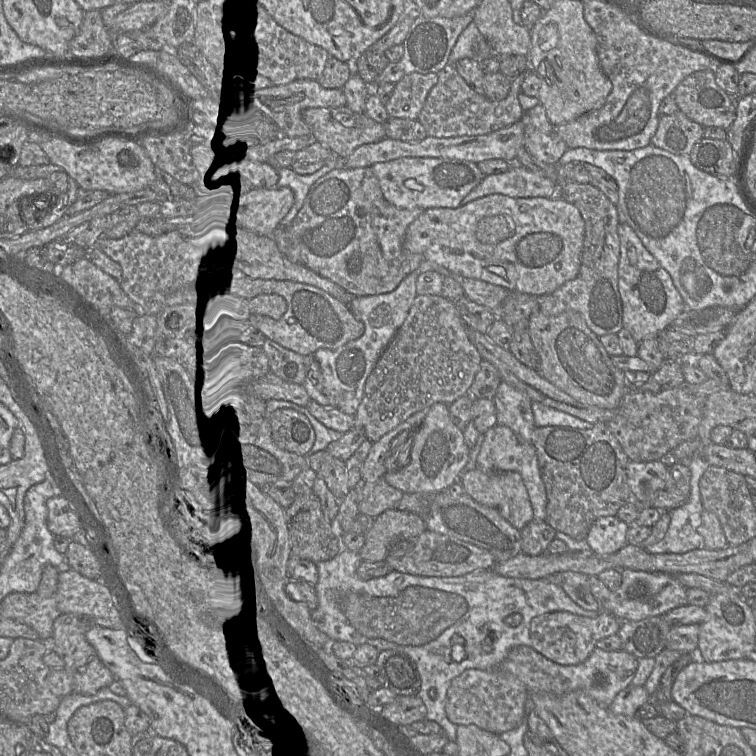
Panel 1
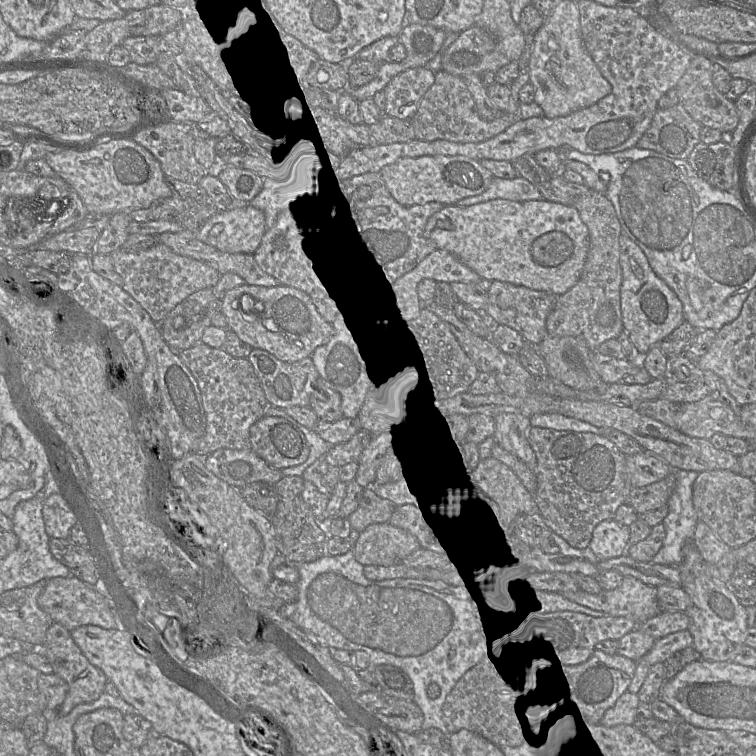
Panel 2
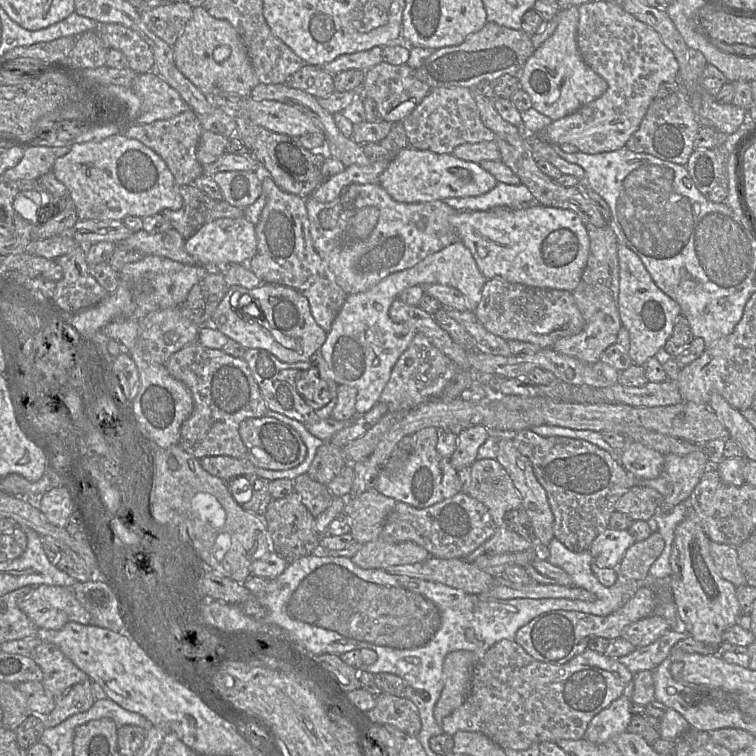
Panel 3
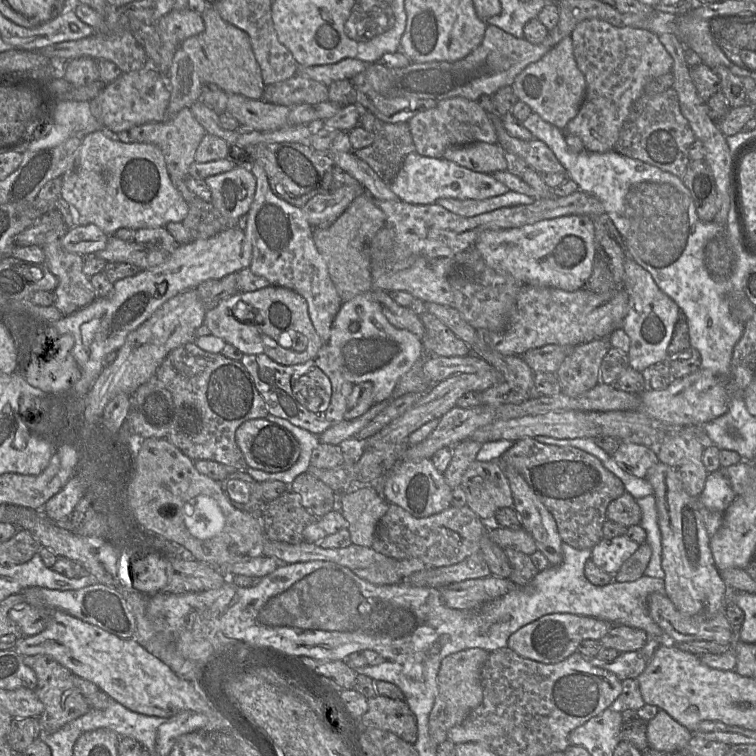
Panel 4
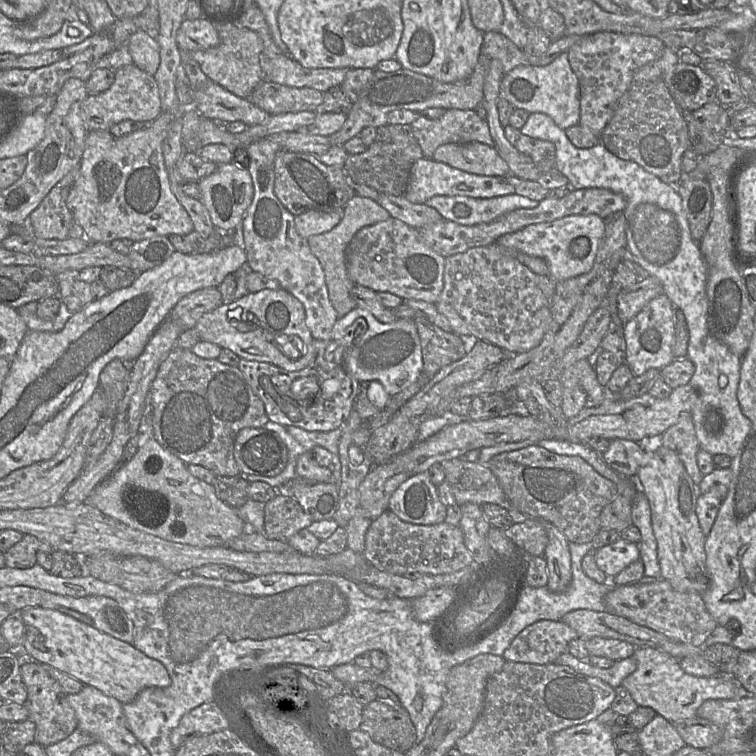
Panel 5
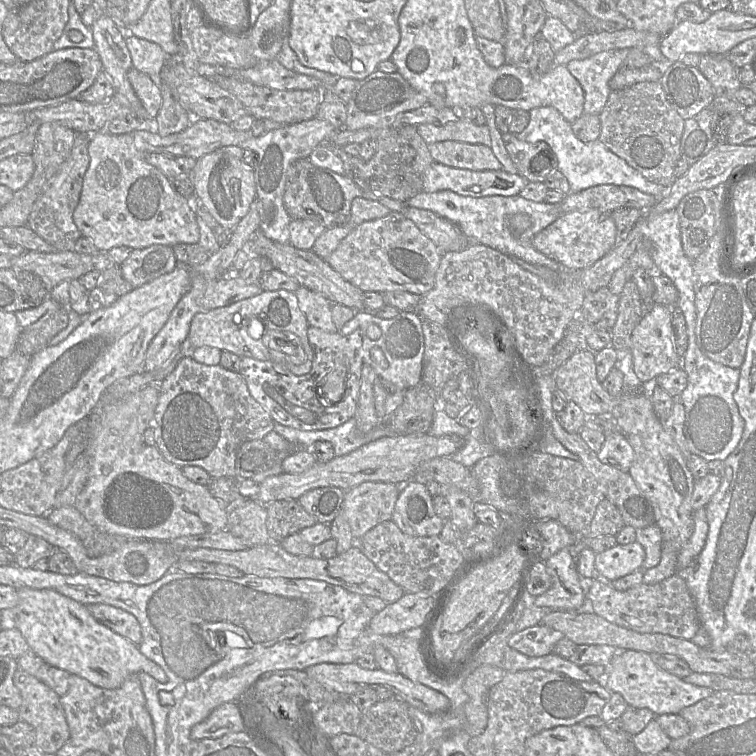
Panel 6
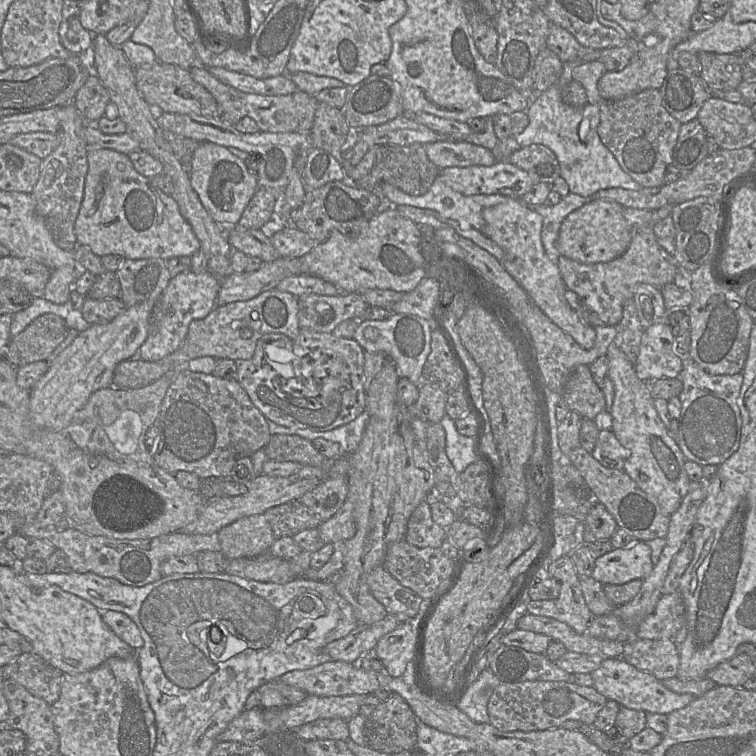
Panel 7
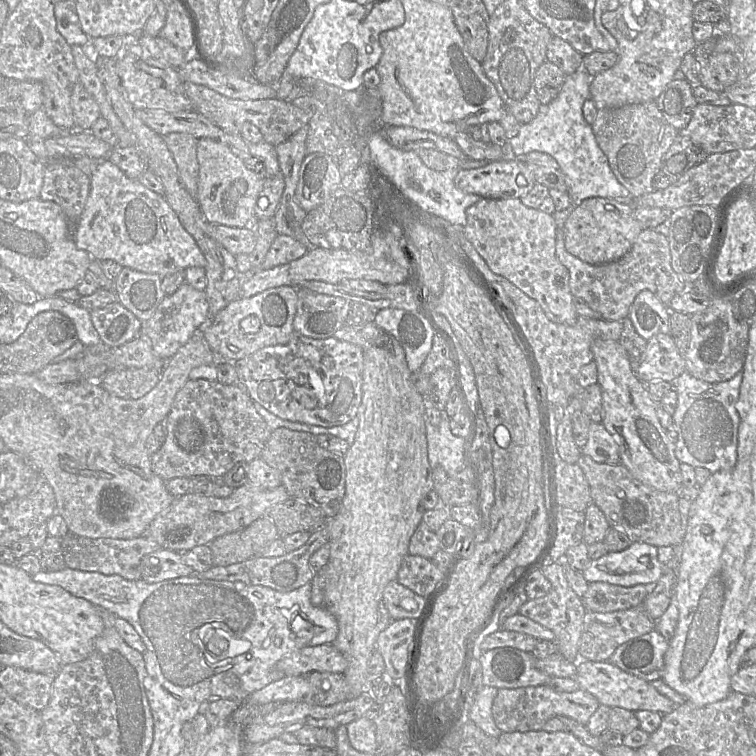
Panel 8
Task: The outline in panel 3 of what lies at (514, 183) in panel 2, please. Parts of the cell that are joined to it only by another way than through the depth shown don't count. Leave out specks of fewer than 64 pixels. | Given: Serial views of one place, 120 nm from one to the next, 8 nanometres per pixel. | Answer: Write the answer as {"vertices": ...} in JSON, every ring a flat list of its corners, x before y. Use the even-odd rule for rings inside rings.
{"vertices":[[498,182,489,192,480,196,448,198,443,200,456,211,486,211,496,207,523,207,534,203,534,197,524,185]]}

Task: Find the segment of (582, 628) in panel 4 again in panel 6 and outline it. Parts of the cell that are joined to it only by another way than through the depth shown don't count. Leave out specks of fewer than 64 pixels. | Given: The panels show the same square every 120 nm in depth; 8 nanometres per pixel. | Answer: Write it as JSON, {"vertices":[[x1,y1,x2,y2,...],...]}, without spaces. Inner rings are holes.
{"vertices":[[537,624,513,633,508,645,527,656,541,657,553,653,555,645,564,637,561,631]]}

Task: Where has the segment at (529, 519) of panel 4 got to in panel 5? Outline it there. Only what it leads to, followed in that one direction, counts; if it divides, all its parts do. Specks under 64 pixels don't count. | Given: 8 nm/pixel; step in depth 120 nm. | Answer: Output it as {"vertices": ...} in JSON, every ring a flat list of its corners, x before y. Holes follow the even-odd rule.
{"vertices":[[544,519,537,520,541,521,548,536,548,543,543,554,547,564,547,587,552,592,563,592,572,580,569,541,552,523]]}

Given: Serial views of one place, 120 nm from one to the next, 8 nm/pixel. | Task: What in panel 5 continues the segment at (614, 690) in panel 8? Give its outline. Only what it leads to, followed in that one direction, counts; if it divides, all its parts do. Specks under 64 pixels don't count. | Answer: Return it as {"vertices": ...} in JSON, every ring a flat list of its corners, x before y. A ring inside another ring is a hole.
{"vertices":[[649,646,635,647,632,657,637,663,637,669,622,681,622,685,639,706,654,709,671,723,697,716,698,708,706,700,736,699,753,695,735,678,697,677,688,674,681,668,679,659]]}

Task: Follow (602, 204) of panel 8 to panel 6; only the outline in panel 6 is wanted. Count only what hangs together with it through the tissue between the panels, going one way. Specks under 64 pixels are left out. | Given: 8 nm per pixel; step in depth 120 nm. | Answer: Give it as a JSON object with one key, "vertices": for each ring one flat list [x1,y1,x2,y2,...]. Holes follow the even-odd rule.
{"vertices":[[597,209,574,211,561,215,537,233,532,244,539,252,554,258,567,268,589,268,615,246,616,225,610,212]]}

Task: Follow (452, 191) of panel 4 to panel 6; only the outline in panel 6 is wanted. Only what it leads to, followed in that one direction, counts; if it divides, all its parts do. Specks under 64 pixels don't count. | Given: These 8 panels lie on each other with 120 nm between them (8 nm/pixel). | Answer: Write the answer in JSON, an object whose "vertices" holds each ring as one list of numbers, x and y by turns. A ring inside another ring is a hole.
{"vertices":[[433,162,426,170,423,192,450,190,462,196,516,196,529,183,519,174,505,170,472,171]]}

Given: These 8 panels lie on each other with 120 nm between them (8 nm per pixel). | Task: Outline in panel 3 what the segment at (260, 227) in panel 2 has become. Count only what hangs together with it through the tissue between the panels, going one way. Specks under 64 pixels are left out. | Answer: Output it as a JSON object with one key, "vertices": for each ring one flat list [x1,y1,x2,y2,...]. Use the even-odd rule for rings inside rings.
{"vertices":[[246,217,219,218,204,224,185,240,186,251,197,265,207,269,225,269,229,265,247,264,257,250,255,224]]}

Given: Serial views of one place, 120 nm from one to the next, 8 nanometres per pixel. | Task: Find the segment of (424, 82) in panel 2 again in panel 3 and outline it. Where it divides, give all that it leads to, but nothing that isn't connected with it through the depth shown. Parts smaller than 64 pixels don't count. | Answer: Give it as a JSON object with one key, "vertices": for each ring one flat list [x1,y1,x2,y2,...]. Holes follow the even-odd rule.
{"vertices":[[382,61,365,71,360,95,375,102,382,120,399,123,421,103,430,90,426,83,417,78,415,69,407,64,391,65]]}

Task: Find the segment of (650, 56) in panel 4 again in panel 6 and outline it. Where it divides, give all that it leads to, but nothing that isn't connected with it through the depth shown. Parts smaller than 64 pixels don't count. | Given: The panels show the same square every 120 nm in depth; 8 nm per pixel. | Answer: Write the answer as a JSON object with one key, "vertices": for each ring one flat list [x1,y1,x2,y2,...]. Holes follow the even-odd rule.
{"vertices":[[622,48,597,53,567,64,569,72,584,91,584,113,600,115,611,93,609,81,620,70,629,49]]}

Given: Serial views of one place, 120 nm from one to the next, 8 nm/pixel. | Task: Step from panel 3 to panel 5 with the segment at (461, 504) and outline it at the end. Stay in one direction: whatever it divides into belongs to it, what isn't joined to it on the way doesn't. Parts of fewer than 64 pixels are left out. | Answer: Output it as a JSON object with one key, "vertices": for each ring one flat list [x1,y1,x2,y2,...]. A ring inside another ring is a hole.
{"vertices":[[390,509,385,510,369,526,363,556,377,569,397,575,446,574,473,562,460,526,445,521,433,525,413,524,401,520]]}

